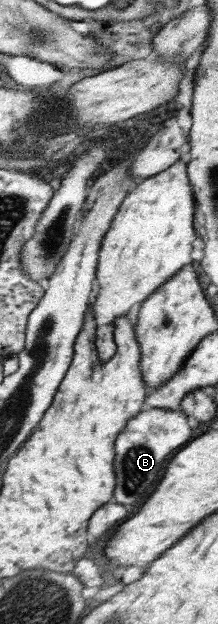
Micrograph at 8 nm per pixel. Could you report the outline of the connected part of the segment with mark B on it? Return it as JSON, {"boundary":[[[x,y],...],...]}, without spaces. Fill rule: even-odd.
{"boundary":[[[153,408],[141,411],[119,433],[115,443],[115,451],[118,452],[115,462],[115,471],[118,474],[118,487],[115,497],[123,505],[143,505],[141,501],[147,501],[157,485],[162,481],[167,466],[171,459],[181,451],[193,438],[193,429],[187,423],[187,415],[182,411],[169,411],[168,408]]]}

